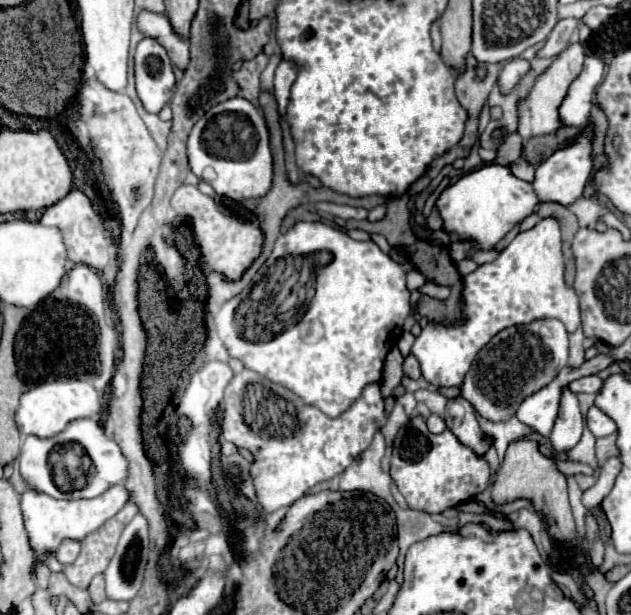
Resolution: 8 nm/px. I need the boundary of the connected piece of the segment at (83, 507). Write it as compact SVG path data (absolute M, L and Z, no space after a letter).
M115 484L95 498L79 498L79 500L59 500L49 494L27 488L21 496L21 508L23 508L23 520L29 532L31 546L39 554L39 558L45 562L43 552L47 550L55 552L65 538L83 540L87 534L95 532L103 522L113 518L129 500L131 500L131 494L123 484Z

